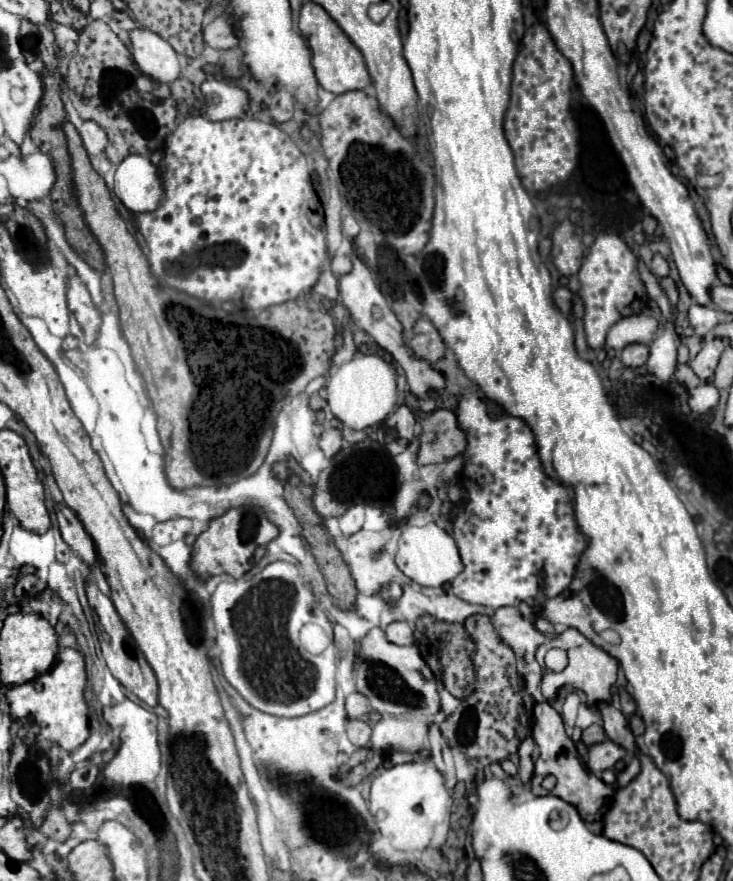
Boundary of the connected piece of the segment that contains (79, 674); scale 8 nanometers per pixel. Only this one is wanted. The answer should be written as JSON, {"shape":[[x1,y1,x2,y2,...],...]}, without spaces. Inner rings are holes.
{"shape":[[62,648,56,656,56,662,50,670,36,676,26,684,12,686,6,692,6,702,10,706,12,720,30,720,40,726,36,734,38,740,48,740,58,744,60,748,72,752,88,738,88,706,84,702,84,686,86,686,86,670,84,658,74,648]]}

